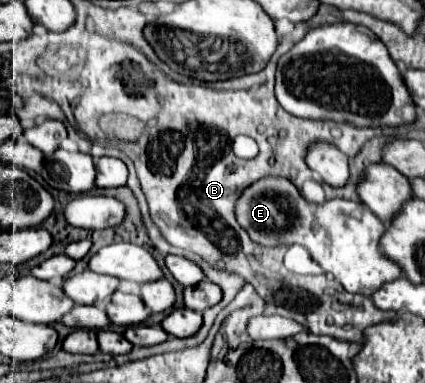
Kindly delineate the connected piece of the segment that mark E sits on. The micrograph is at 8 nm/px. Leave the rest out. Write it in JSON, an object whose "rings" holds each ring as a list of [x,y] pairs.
{"rings":[[[268,177],[242,193],[236,205],[236,217],[256,243],[302,243],[310,251],[312,259],[322,269],[332,273],[334,279],[338,279],[350,293],[370,297],[384,283],[396,281],[404,275],[402,267],[380,251],[380,237],[384,235],[386,227],[364,203],[332,199],[320,207],[314,207],[288,179]]]}

